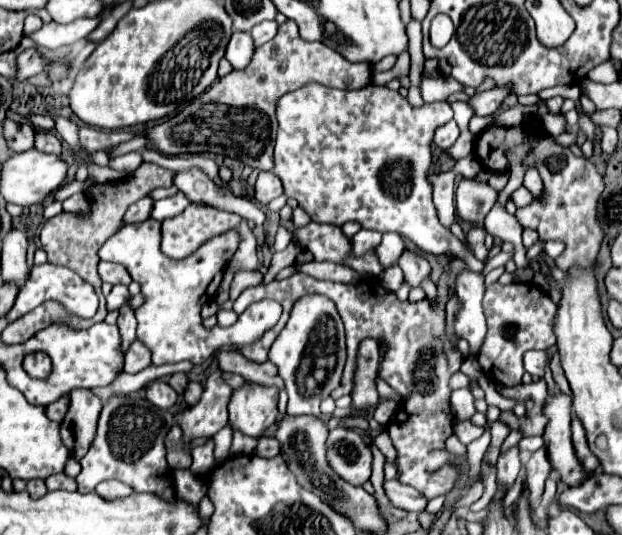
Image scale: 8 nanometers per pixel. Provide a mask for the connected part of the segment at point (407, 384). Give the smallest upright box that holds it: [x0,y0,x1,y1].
[233,258,465,500]

